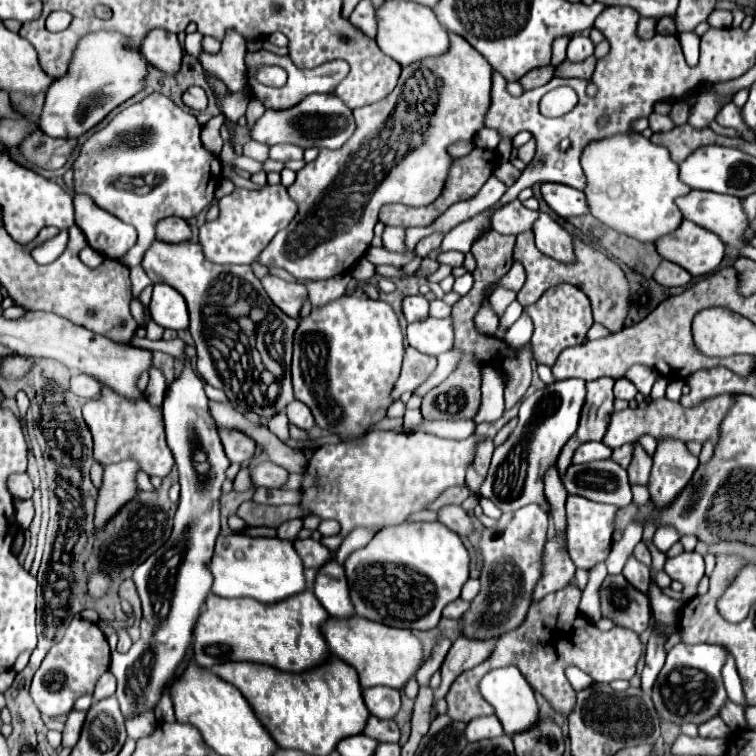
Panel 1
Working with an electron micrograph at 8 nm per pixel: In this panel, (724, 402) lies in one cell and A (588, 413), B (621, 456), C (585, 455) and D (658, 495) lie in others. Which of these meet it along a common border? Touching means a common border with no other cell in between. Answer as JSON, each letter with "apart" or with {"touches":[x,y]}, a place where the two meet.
{"A":{"touches":[607,425]},"B":{"touches":[622,445]},"C":{"touches":[606,445]},"D":{"touches":[674,438]}}

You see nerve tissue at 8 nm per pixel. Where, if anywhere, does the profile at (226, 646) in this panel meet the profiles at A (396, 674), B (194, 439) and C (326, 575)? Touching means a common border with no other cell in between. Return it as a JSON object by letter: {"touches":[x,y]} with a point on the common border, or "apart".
{"A":{"touches":[323,634]},"B":{"touches":[197,618]},"C":{"touches":[320,603]}}

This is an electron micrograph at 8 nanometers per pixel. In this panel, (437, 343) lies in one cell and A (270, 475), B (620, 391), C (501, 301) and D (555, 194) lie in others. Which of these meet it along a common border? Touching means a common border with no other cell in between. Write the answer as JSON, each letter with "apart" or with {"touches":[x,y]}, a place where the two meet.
{"A":"apart","B":"apart","C":"apart","D":"apart"}

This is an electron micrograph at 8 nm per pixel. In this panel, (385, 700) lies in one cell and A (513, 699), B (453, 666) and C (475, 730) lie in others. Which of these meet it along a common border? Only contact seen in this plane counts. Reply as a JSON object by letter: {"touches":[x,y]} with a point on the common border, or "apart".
{"A":"apart","B":"apart","C":"apart"}

